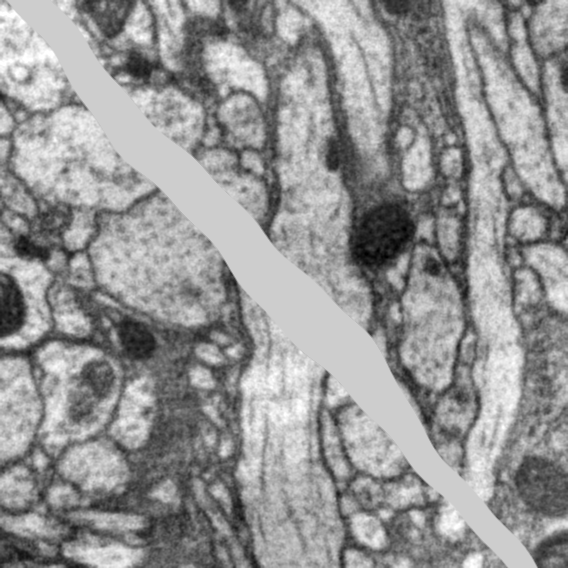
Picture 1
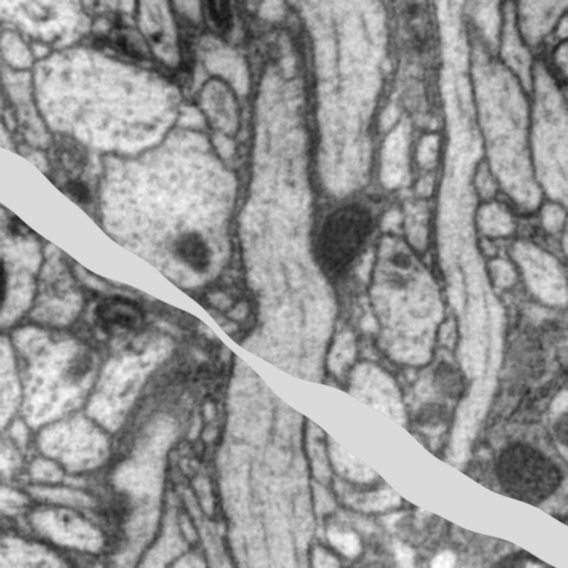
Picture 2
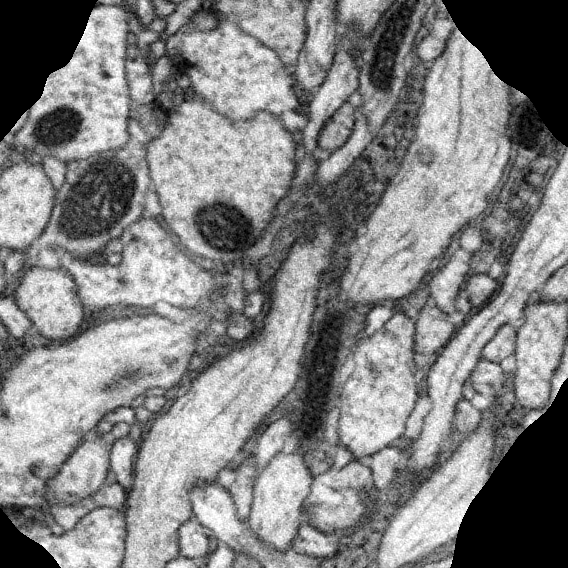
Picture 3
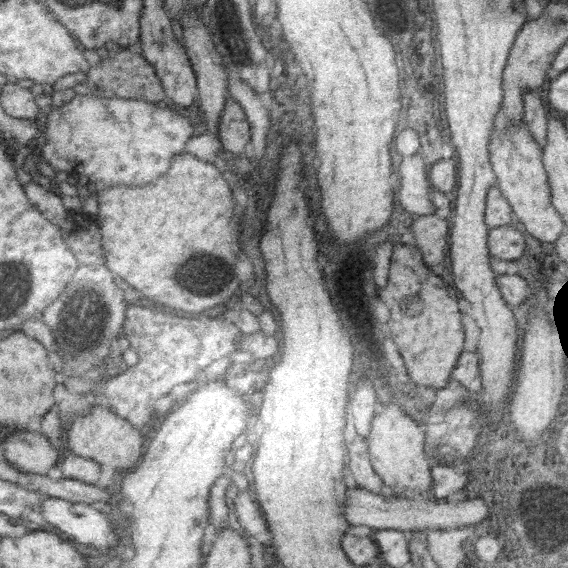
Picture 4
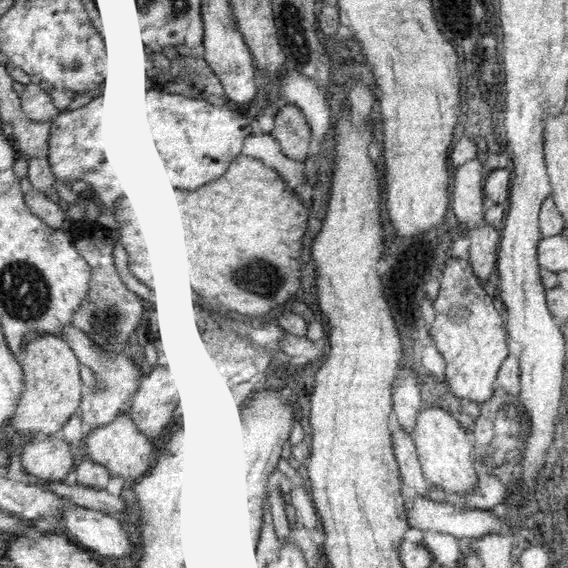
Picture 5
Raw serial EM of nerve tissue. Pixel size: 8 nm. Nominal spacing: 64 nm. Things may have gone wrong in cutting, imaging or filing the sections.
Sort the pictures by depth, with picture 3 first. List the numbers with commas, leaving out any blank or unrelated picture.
3, 4, 5, 2, 1

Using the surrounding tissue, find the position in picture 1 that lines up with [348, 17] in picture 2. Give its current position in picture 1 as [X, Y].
[361, 42]

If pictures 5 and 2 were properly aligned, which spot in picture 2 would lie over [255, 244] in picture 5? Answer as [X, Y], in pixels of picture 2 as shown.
[191, 213]

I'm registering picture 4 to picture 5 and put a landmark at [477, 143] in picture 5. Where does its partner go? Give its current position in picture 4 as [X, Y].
[416, 135]

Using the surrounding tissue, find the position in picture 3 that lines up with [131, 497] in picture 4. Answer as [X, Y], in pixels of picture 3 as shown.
[36, 370]

